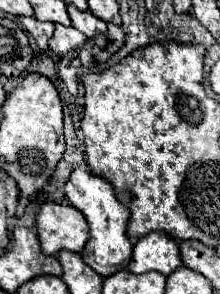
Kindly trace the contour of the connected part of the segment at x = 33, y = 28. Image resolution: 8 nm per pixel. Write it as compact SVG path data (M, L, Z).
M19 18L23 30L35 38L35 44L39 46L39 50L47 50L47 42L53 36L55 24L45 24L45 22L37 22L35 18Z

